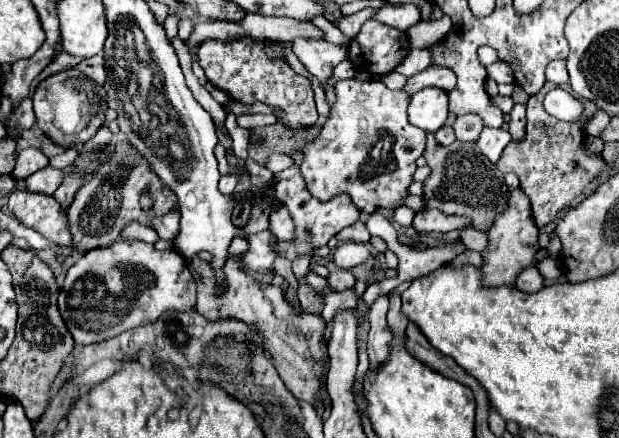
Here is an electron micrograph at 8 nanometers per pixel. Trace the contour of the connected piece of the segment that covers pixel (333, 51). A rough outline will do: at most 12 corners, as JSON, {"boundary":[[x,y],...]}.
{"boundary":[[297,38],[293,52],[323,88],[347,48]]}

